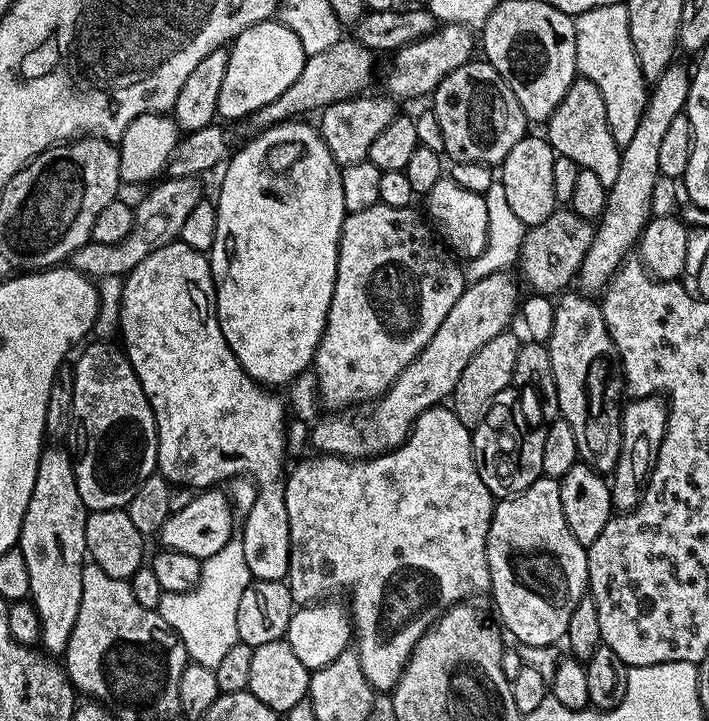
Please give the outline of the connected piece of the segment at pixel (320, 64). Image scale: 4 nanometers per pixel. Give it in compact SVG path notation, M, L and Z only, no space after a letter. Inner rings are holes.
M342 38L334 46L330 46L330 50L322 50L322 54L307 57L302 66L302 74L294 78L293 84L283 94L278 94L274 102L266 102L266 106L258 106L258 110L245 116L242 121L243 127L252 128L251 130L272 128L286 120L303 117L303 112L315 113L334 102L349 99L357 90L363 89L360 87L371 78L372 59L373 51L355 38Z

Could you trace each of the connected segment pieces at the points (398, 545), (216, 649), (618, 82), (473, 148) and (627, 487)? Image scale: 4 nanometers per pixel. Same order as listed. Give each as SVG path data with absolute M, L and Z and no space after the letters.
M437 406L423 412L413 424L408 439L399 448L393 452L385 452L383 456L373 456L367 460L346 460L343 456L312 454L309 460L302 461L293 472L291 469L287 473L284 497L290 518L290 558L286 583L292 591L293 601L320 602L331 597L331 592L336 592L339 588L349 588L352 591L350 615L354 629L354 650L360 656L362 674L366 676L366 682L370 682L370 686L377 693L388 694L396 687L408 664L408 657L433 623L434 612L432 616L431 610L428 609L428 600L432 600L436 610L447 610L457 602L471 601L476 598L472 596L478 595L479 592L487 593L492 587L486 562L486 538L492 521L494 497L476 469L472 453L472 433L469 428L462 426L462 422L458 422L451 407Z
M233 538L222 546L222 550L218 550L218 554L201 563L200 577L190 591L182 594L164 593L159 614L172 627L174 634L178 634L191 663L216 669L230 646L238 643L238 601L242 599L242 590L246 590L253 579L250 566L246 566L242 539Z
M610 2L606 6L598 6L580 13L576 21L576 70L583 79L594 82L606 102L606 118L610 130L614 134L614 142L620 149L624 149L634 136L639 120L643 116L644 108L648 104L650 93L642 70L638 66L638 58L634 54L634 46L630 42L630 26L628 25L627 3Z
M473 58L458 66L431 93L431 100L430 111L438 118L438 126L442 126L443 155L452 162L499 166L530 128L514 90L510 90L502 74L483 58Z
M653 394L629 399L620 413L620 425L622 448L618 454L616 469L610 474L612 506L617 513L633 512L639 506L648 480L652 477L652 468L656 465L658 450L662 446L662 438L668 425L668 405L665 397Z

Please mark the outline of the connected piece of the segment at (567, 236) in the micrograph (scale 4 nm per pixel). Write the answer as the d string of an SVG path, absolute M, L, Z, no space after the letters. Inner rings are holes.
M568 206L557 207L556 212L546 218L546 222L531 225L524 233L518 261L522 280L524 275L523 283L528 283L536 294L563 293L571 285L568 283L577 279L582 258L586 258L586 250L590 250L593 231L593 221L582 218Z

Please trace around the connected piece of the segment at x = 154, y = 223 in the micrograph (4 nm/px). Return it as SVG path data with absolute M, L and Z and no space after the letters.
M197 177L190 178L164 178L159 182L153 183L147 189L148 192L137 203L134 208L134 226L122 242L94 242L89 240L70 257L70 267L78 270L83 276L92 277L93 281L99 282L111 276L125 277L129 272L142 262L154 250L162 250L162 246L172 244L180 239L180 231L186 222L186 217L190 215L190 210L198 206L202 198L200 192L201 181Z

